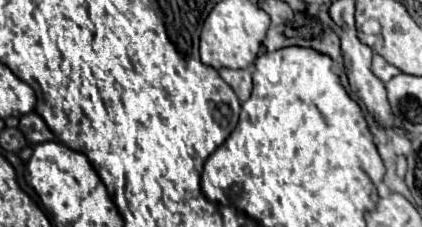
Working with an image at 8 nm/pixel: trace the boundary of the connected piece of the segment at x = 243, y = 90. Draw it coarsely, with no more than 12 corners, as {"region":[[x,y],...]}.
{"region":[[220,69],[240,101],[252,91],[250,69]]}

